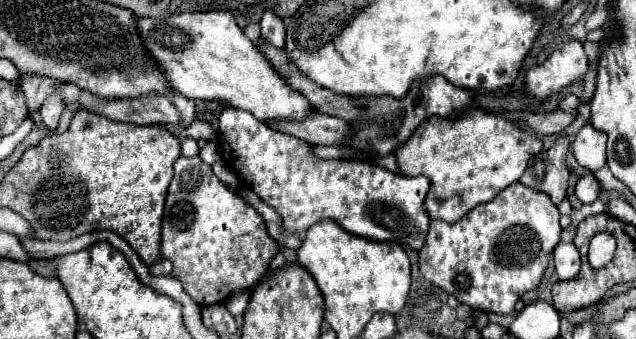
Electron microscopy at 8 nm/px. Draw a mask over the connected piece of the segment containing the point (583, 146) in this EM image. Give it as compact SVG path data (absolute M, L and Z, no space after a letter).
M586 124L574 144L572 144L572 152L576 156L576 160L580 162L580 166L588 168L590 172L596 172L598 168L606 166L606 136L604 132L594 130L590 124Z

